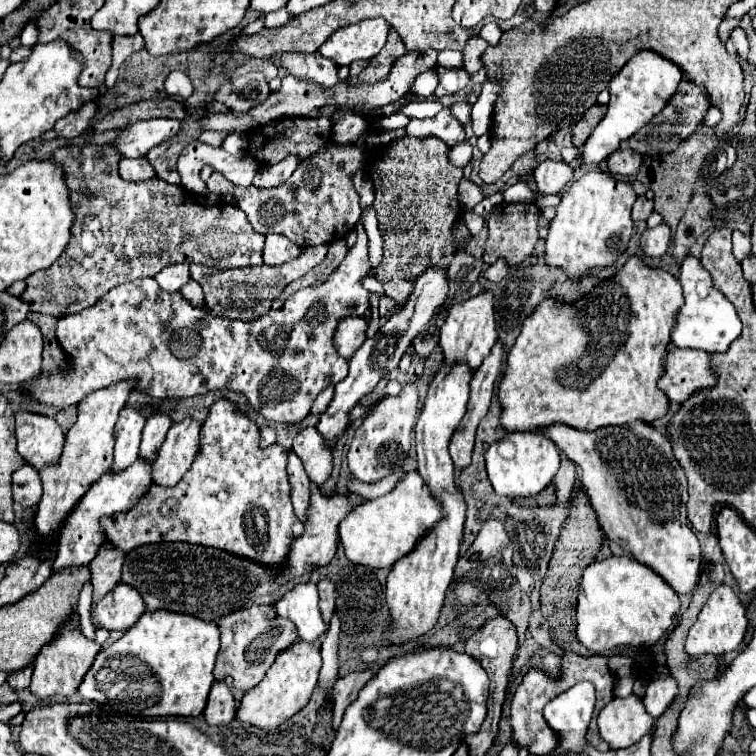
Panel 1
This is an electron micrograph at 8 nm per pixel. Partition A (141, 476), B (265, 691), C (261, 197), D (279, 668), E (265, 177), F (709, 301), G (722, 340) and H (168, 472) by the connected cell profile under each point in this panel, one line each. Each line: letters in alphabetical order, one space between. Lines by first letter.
A
B D
C
E
F G
H

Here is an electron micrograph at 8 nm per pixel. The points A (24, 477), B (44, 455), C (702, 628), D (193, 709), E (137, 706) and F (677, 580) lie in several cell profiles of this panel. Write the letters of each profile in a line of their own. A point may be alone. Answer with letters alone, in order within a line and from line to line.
A
B
C
D E
F

